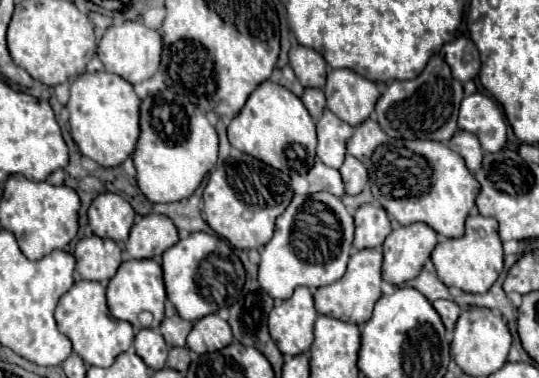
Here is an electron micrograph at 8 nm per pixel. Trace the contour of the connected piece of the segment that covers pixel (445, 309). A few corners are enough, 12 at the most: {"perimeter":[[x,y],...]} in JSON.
{"perimeter":[[435,300],[433,308],[453,339],[455,320],[461,308],[453,300]]}

